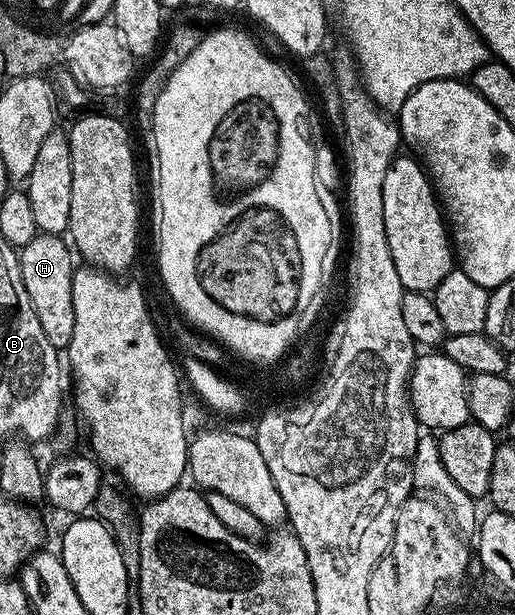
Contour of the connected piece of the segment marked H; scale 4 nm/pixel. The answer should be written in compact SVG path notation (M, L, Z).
M37 233L30 245L19 248L18 254L22 285L26 285L30 305L34 305L34 313L38 313L38 325L42 325L42 333L46 333L50 345L66 349L74 333L73 248L59 235Z

